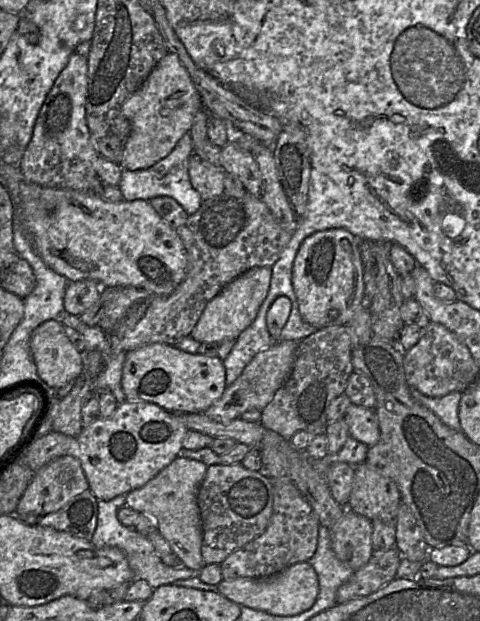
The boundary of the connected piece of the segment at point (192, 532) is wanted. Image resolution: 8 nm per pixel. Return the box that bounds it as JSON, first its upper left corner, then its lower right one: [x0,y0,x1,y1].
[125,456,206,571]

